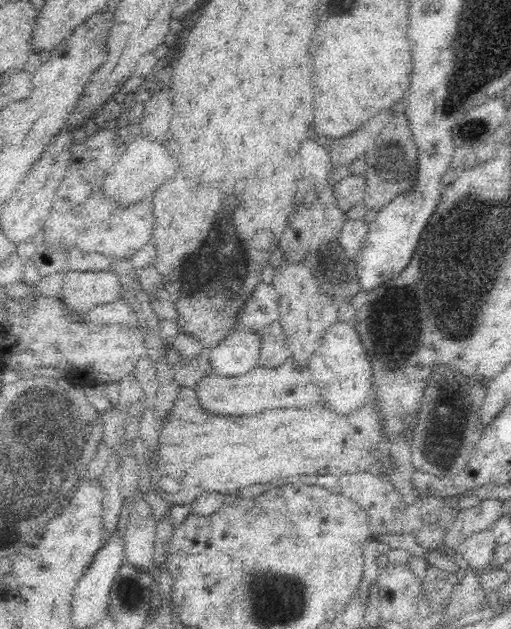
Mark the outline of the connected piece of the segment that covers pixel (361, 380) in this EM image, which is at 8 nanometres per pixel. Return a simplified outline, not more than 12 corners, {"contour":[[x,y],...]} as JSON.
{"contour":[[335,322],[307,366],[323,400],[353,414],[373,372],[353,324]]}

